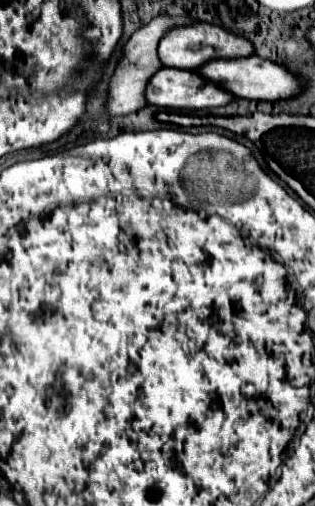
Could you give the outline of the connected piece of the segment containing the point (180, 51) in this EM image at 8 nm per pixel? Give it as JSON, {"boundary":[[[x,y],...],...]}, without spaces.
{"boundary":[[[188,23],[186,27],[176,25],[176,27],[168,29],[158,43],[158,57],[160,57],[162,65],[178,67],[178,69],[196,69],[210,59],[248,57],[252,53],[254,53],[254,49],[246,39],[240,39],[240,37],[228,33],[226,29],[222,29],[218,25],[208,25],[208,23]]]}

